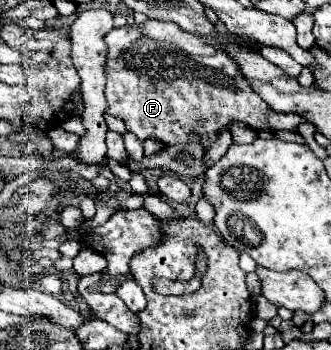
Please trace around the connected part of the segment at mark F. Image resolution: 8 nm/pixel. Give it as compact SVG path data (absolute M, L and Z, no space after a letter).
M149 19L143 25L125 25L121 29L113 29L107 33L105 39L109 53L107 53L107 113L113 117L123 119L127 131L137 135L141 141L157 139L163 145L177 145L197 139L203 147L209 147L217 139L219 129L227 129L231 121L241 121L253 129L267 129L273 133L291 131L297 133L297 127L305 123L301 115L287 115L275 113L255 91L243 75L239 75L239 67L235 61L229 59L225 51L215 51L215 47L207 45L201 37L175 27L175 23L163 23Z

